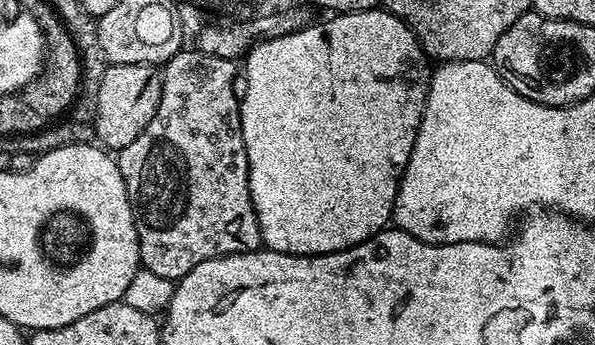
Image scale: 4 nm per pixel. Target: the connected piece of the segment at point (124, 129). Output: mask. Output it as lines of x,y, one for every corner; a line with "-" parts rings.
154,64
107,65
95,99
95,140
104,149
118,150
129,146
129,142
153,122
157,102
161,102
162,81
160,69

